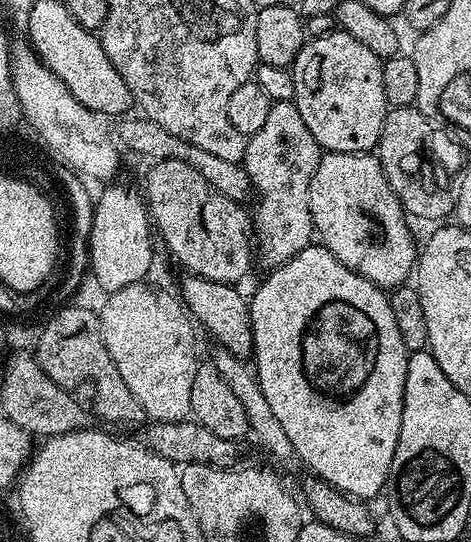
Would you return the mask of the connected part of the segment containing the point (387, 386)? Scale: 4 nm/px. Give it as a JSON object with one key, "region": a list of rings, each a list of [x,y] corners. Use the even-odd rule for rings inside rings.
{"region":[[[324,245],[304,247],[298,255],[291,257],[291,261],[281,267],[272,268],[268,274],[269,276],[258,285],[257,292],[249,299],[249,320],[253,334],[251,363],[255,368],[259,389],[263,397],[267,397],[267,405],[271,405],[271,413],[275,413],[279,425],[283,425],[283,433],[287,433],[287,438],[291,440],[298,460],[302,464],[305,462],[316,478],[330,483],[335,490],[355,499],[370,501],[369,499],[385,491],[385,482],[389,480],[391,469],[391,457],[395,457],[395,445],[399,445],[399,429],[403,421],[403,389],[407,377],[407,361],[410,357],[410,352],[406,351],[403,345],[403,337],[399,337],[388,294],[371,281],[367,281],[367,277],[347,269],[347,265],[340,263]]]}

